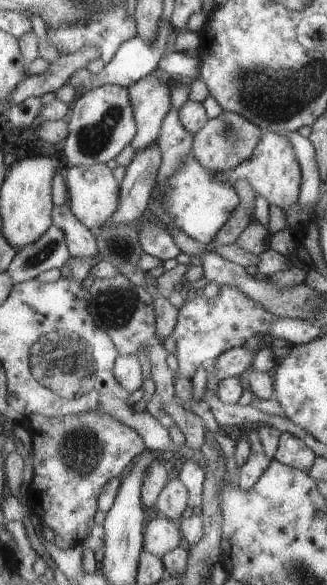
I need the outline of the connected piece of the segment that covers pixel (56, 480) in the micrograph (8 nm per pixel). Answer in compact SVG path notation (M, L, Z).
M83 412L68 416L30 415L25 428L31 440L32 479L25 501L39 519L40 526L50 528L54 546L60 550L82 543L92 530L96 498L102 486L124 470L134 456L145 449L135 430L116 418L100 412Z

